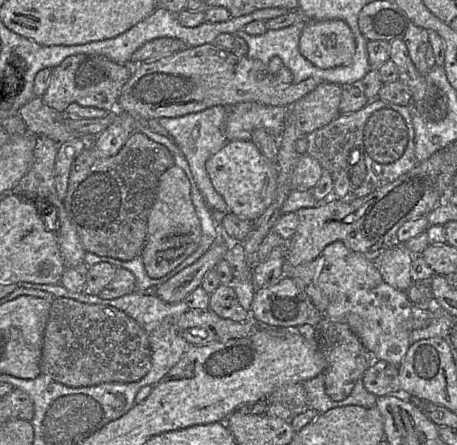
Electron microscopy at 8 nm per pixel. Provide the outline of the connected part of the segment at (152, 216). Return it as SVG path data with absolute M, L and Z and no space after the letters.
M173 165L159 178L156 198L148 217L146 241L140 254L148 276L159 279L171 272L199 247L201 236L189 179L182 168Z

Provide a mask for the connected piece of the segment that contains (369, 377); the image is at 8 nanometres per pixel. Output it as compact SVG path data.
M374 360L363 377L365 389L377 397L396 395L401 391L398 367L382 360Z

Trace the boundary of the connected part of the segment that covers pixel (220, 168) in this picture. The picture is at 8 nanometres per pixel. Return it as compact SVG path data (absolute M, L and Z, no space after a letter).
M228 140L221 150L206 161L205 168L215 190L225 200L228 212L242 220L255 221L275 197L278 177L276 163L262 155L251 140Z

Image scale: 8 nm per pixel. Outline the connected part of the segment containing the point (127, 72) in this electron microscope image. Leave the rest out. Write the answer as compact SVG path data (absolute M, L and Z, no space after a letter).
M74 54L51 69L49 85L41 97L44 104L64 113L71 103L106 111L117 110L118 98L132 73L132 65L116 63L100 54Z

